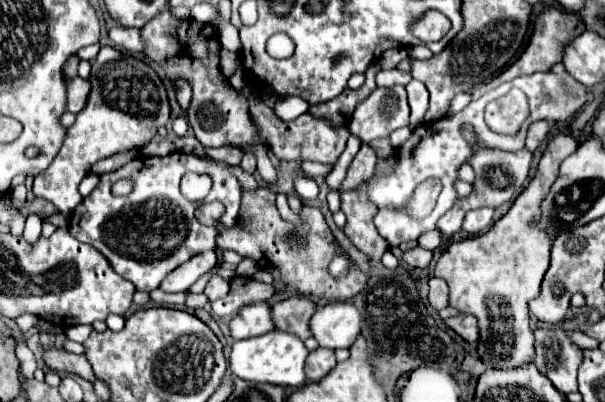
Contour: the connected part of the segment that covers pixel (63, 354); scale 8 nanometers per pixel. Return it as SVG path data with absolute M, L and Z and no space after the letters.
M50 348L50 350L44 350L42 358L44 358L46 366L52 368L52 370L56 370L56 372L62 370L62 372L78 374L84 380L94 382L94 372L92 372L92 368L90 368L90 364L88 364L88 360L84 356L66 352L64 348Z

